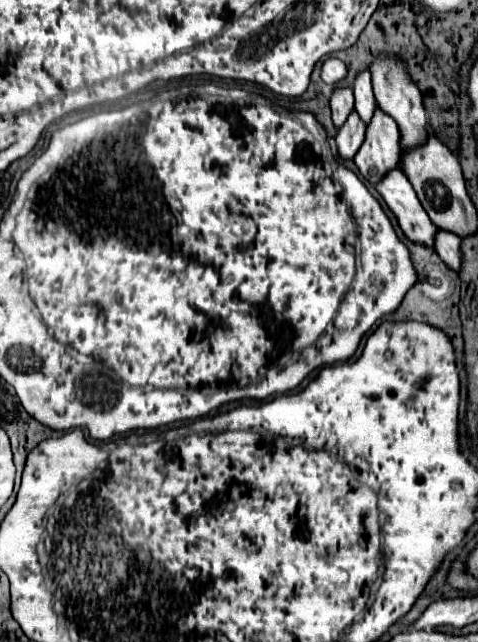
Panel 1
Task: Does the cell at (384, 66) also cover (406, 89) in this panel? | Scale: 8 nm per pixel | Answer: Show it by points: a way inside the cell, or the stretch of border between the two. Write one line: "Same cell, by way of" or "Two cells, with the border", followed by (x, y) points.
Same cell, by way of (394, 72)

